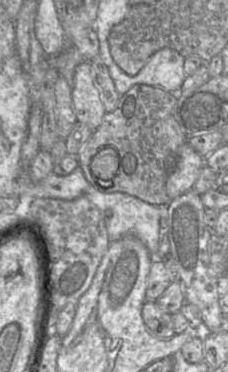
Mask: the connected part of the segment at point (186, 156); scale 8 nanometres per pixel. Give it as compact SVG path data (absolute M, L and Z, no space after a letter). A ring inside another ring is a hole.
M186 141L180 148L176 166L166 182L166 192L170 199L190 191L204 166L205 158Z

